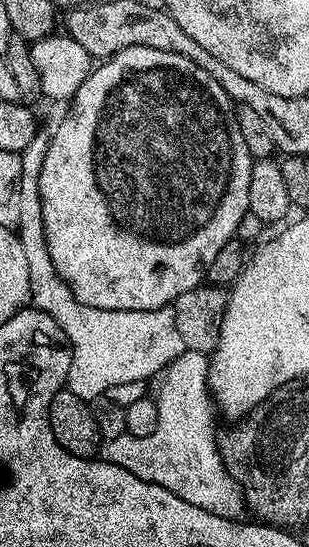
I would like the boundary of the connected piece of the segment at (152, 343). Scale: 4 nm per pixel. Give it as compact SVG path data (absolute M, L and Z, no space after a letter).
M36 135L26 151L21 153L20 222L16 231L22 237L24 255L28 257L33 307L52 317L60 330L64 330L70 344L72 362L65 387L82 400L93 402L97 396L106 395L111 386L120 386L120 382L149 381L150 376L157 377L163 368L167 368L181 352L186 351L186 347L180 338L180 330L176 330L174 313L169 307L147 312L96 310L96 306L84 306L84 302L75 298L69 286L58 277L48 254L42 221L42 199L38 193L38 179L47 143L45 135Z

